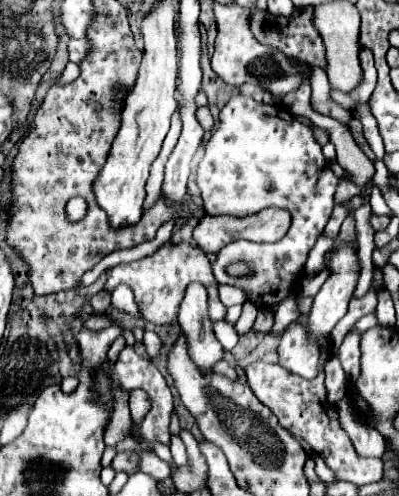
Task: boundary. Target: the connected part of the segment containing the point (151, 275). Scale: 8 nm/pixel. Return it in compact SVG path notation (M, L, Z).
M165 242L155 254L141 258L137 262L129 262L129 264L119 264L111 270L107 270L107 282L105 282L105 290L113 292L119 284L127 284L133 292L135 292L135 300L143 312L143 316L149 322L155 324L169 324L177 320L179 314L179 304L185 296L185 290L191 282L201 282L207 288L209 294L209 318L211 320L223 320L227 314L227 308L221 304L219 294L217 294L217 286L219 282L213 276L211 270L211 262L207 258L207 254L199 248L193 246L189 242Z

